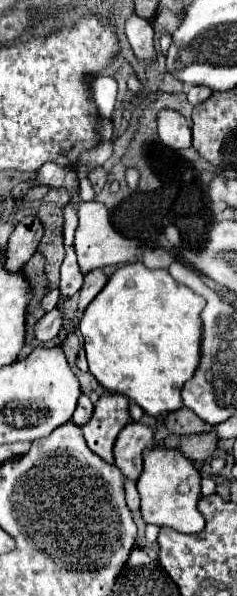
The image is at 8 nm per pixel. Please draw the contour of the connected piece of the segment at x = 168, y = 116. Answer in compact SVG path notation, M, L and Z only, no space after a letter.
M163 108L157 114L157 132L167 148L185 150L191 146L191 126L179 112L171 108Z

